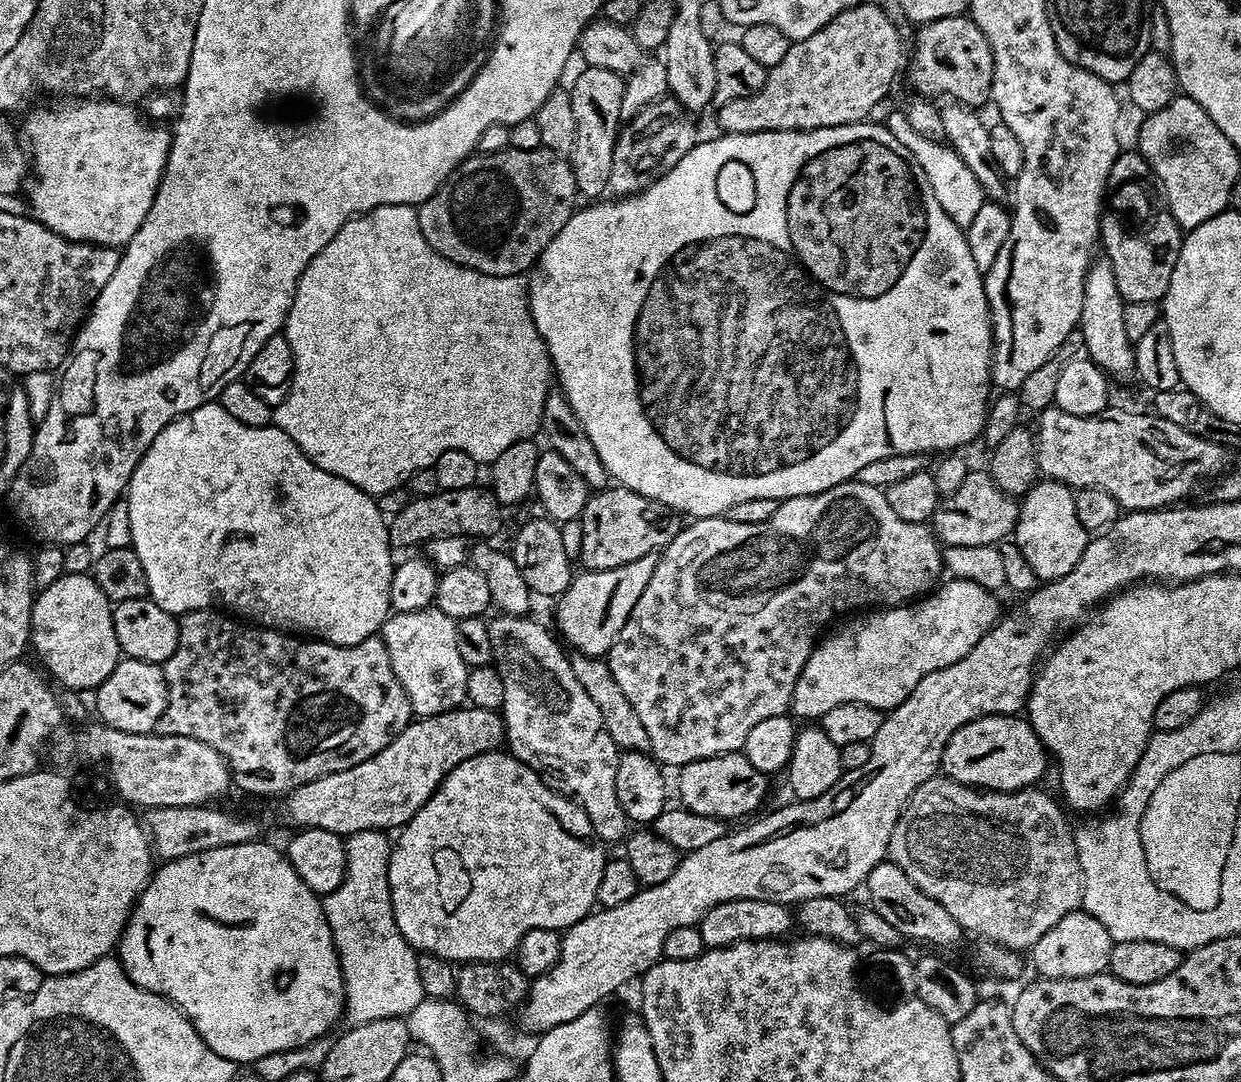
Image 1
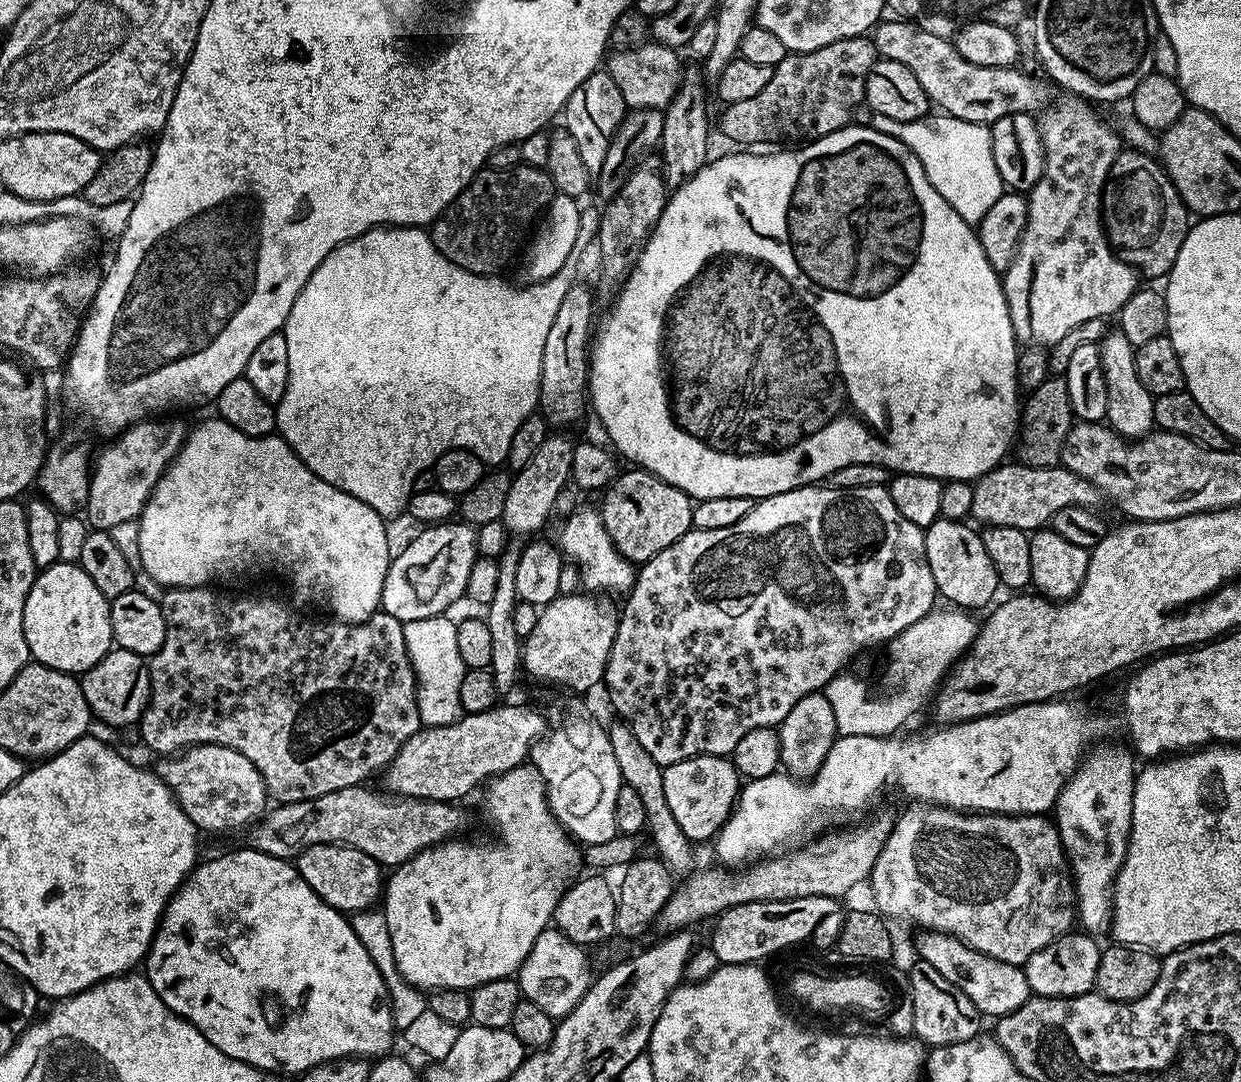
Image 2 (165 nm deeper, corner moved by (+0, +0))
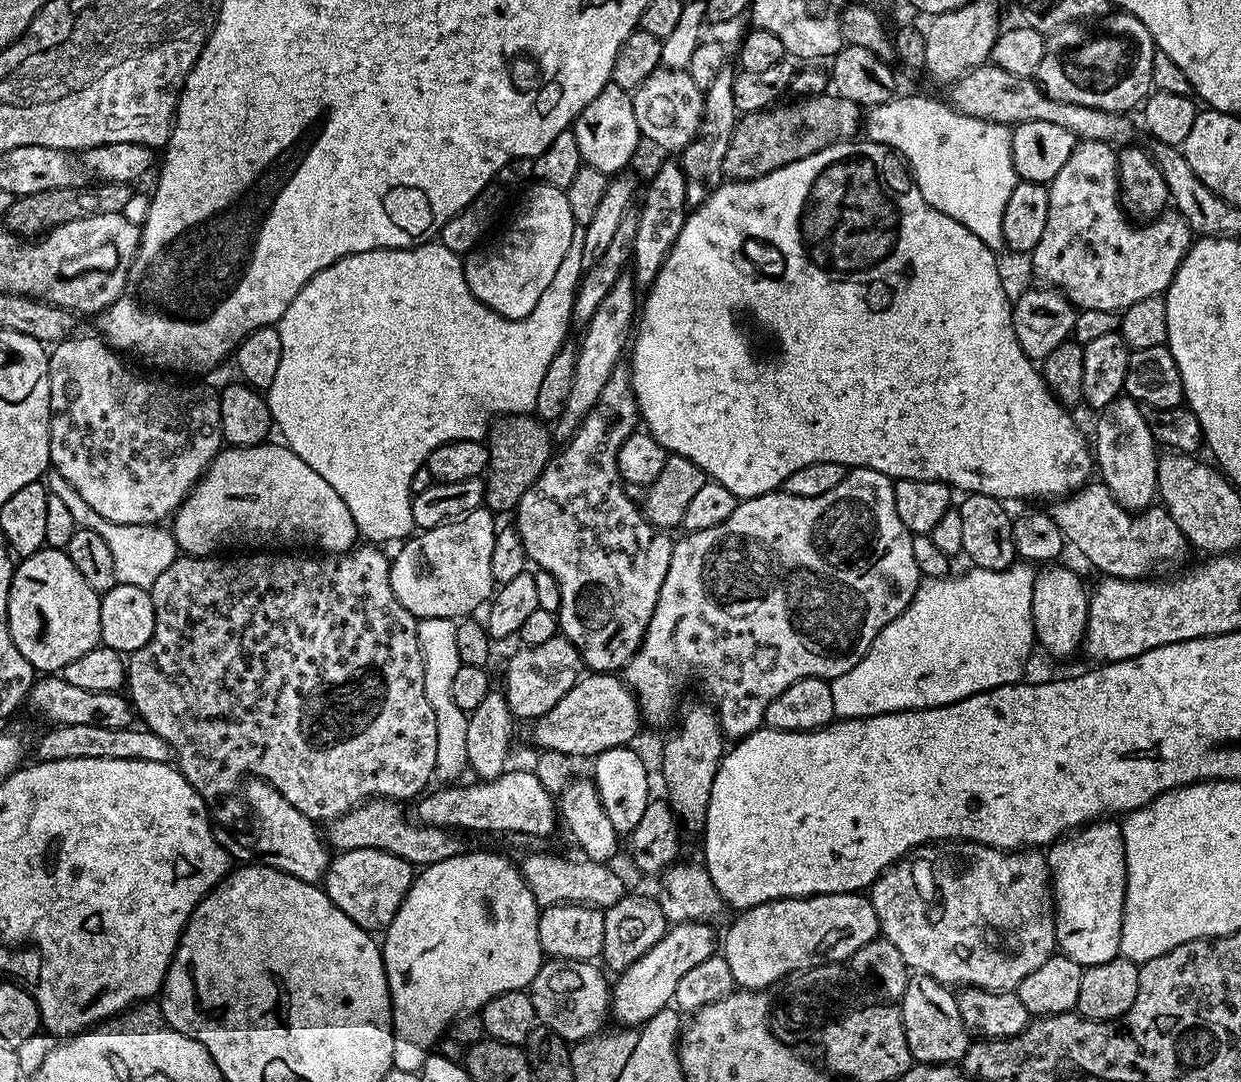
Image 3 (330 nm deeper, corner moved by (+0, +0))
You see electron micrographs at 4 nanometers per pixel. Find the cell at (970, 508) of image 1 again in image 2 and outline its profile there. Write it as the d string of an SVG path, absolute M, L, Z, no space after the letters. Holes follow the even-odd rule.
M1019 462L999 464L994 470L990 470L975 481L972 489L974 504L971 519L977 525L989 528L1014 526L1029 534L1043 529L1051 521L1052 516L1058 514L1058 510L1066 510L1066 506L1095 509L1096 503L1102 500L1099 488L1086 482L1086 478L1078 478L1069 468L1039 468Z

